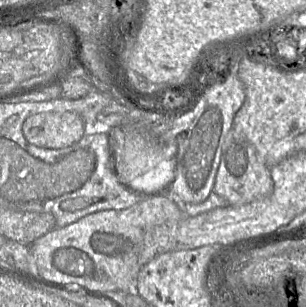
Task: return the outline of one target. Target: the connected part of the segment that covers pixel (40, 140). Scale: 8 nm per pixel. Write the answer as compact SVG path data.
M71 111L41 112L23 123L29 143L43 148L61 149L78 142L85 134L81 116Z

